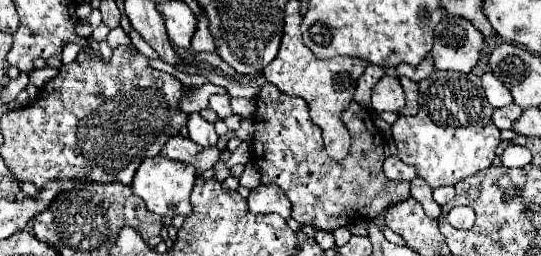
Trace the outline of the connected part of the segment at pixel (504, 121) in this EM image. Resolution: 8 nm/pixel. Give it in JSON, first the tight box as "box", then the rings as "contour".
{"box":[492,103,522,129],"contour":[[[512,103],[512,105],[506,105],[502,109],[494,109],[492,121],[498,129],[510,129],[512,123],[520,117],[520,113],[522,113],[522,109],[516,103]]]}

